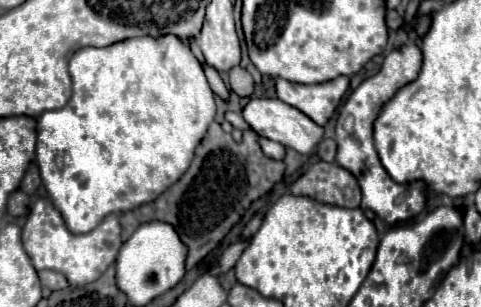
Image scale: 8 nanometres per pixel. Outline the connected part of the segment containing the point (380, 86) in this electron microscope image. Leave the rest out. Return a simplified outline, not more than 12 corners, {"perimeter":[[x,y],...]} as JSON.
{"perimeter":[[392,50],[344,102],[336,164],[358,180],[364,210],[388,224],[422,212],[426,186],[382,168],[372,124],[422,66]]}

